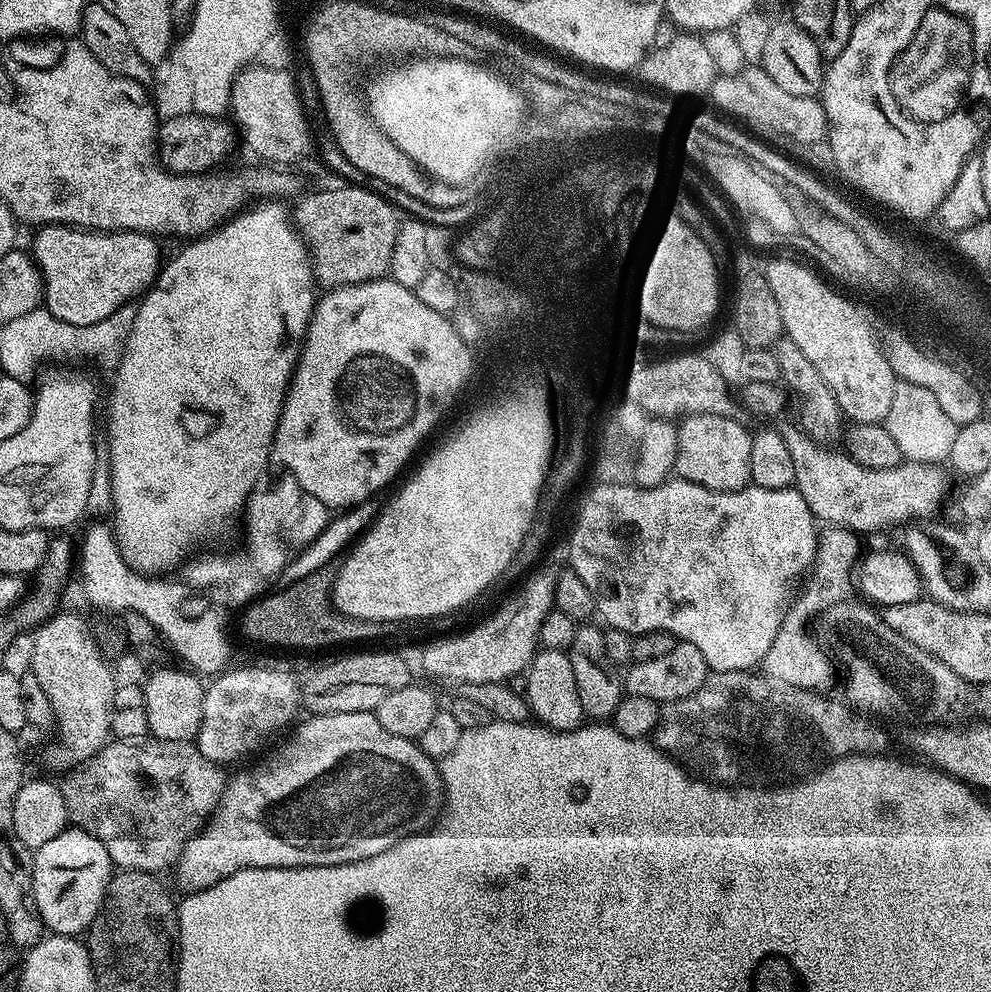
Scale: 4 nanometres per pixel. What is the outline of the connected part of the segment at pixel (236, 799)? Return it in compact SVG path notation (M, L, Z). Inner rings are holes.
M335 712L334 714L312 714L309 720L301 719L295 725L296 733L281 746L280 752L268 756L264 764L256 764L236 777L229 779L224 785L224 792L220 796L208 823L188 841L180 850L180 857L174 865L176 880L184 890L199 890L209 888L222 878L234 874L243 868L313 868L314 866L334 866L335 864L353 864L366 858L374 858L374 854L382 854L390 850L400 840L418 832L426 832L444 811L444 783L440 777L437 761L420 749L415 740L398 738L398 734L390 734L390 730L382 730L378 726L378 718L370 712Z

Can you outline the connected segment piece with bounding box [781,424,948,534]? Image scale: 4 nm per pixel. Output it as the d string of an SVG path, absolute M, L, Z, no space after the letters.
M797 425L784 426L781 432L786 446L789 447L790 458L794 458L795 487L805 498L817 521L824 523L825 520L825 525L849 528L851 532L865 534L864 532L876 532L887 524L904 526L909 522L920 522L925 518L935 517L936 511L944 504L944 495L948 492L948 480L944 477L943 467L935 464L902 462L893 468L874 470L862 466L847 453L835 452L837 450L835 447L817 444L816 440L810 438Z

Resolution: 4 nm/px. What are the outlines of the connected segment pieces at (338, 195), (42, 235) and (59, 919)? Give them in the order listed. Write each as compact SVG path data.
M339 187L301 195L295 201L296 209L293 207L290 212L312 261L315 283L324 290L381 279L392 263L396 231L401 225L396 209L378 194L365 188Z
M45 224L35 229L30 255L40 267L44 279L43 307L54 318L74 326L90 326L110 318L123 304L131 304L151 288L162 267L160 250L146 232L97 232L91 228L73 228L70 224Z
M69 826L58 838L50 838L46 846L35 849L32 857L32 881L38 914L45 929L57 936L79 937L92 927L94 918L104 905L114 865L106 846L89 832Z

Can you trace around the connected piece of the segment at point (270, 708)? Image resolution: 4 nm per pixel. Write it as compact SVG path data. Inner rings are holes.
M234 668L219 673L205 687L202 726L194 741L196 749L205 758L221 766L232 764L235 760L258 751L271 736L278 735L288 723L291 725L297 719L296 711L301 711L302 708L301 681L299 679L296 681L290 673L283 672L280 668Z

